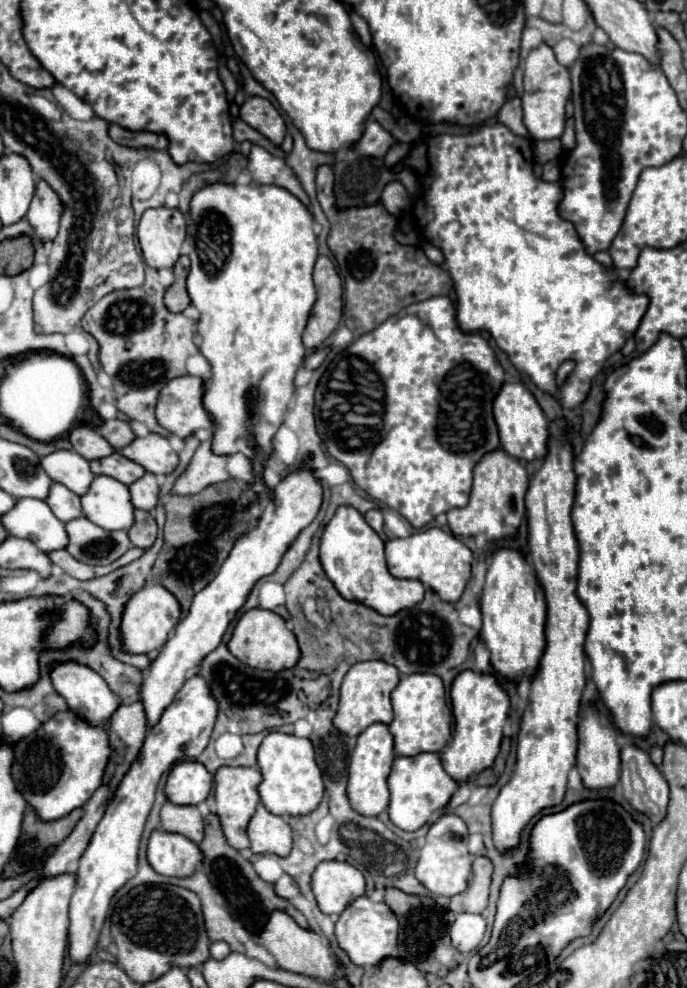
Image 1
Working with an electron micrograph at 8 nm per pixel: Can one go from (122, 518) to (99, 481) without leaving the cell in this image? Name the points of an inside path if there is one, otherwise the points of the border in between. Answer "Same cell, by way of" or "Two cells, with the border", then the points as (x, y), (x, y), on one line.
Same cell, by way of (116, 512)

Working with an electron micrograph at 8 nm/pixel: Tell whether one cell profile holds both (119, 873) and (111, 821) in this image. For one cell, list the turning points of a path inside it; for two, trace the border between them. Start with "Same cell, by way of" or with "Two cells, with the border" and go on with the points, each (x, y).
Same cell, by way of (108, 853)

